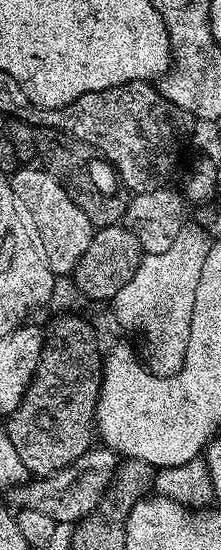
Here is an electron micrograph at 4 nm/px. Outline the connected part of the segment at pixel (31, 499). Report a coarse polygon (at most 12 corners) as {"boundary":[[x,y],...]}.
{"boundary":[[92,446],[17,489],[19,509],[75,525],[104,498],[120,457]]}

